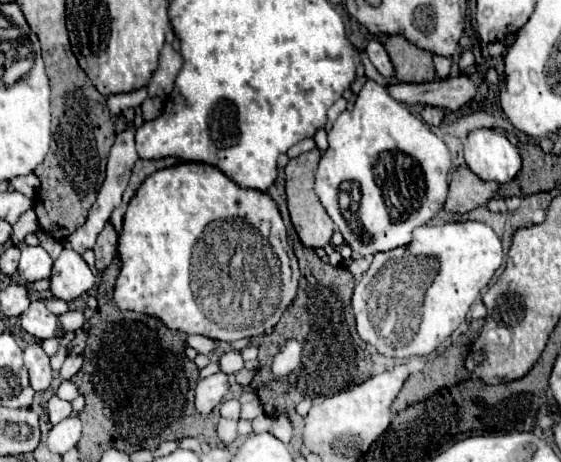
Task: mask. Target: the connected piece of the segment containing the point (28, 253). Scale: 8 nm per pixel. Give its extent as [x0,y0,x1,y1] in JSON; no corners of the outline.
[19,247,53,281]

